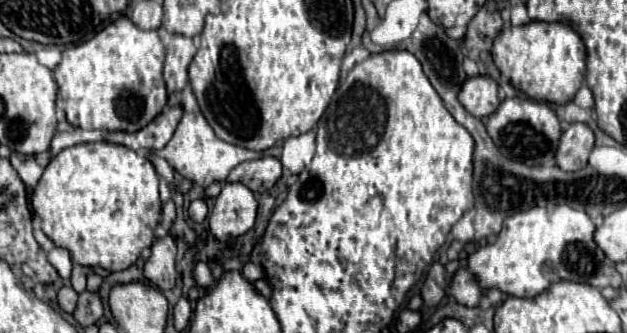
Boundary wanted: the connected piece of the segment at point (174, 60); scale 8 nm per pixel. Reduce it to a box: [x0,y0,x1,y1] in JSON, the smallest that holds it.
[163,35,197,91]

